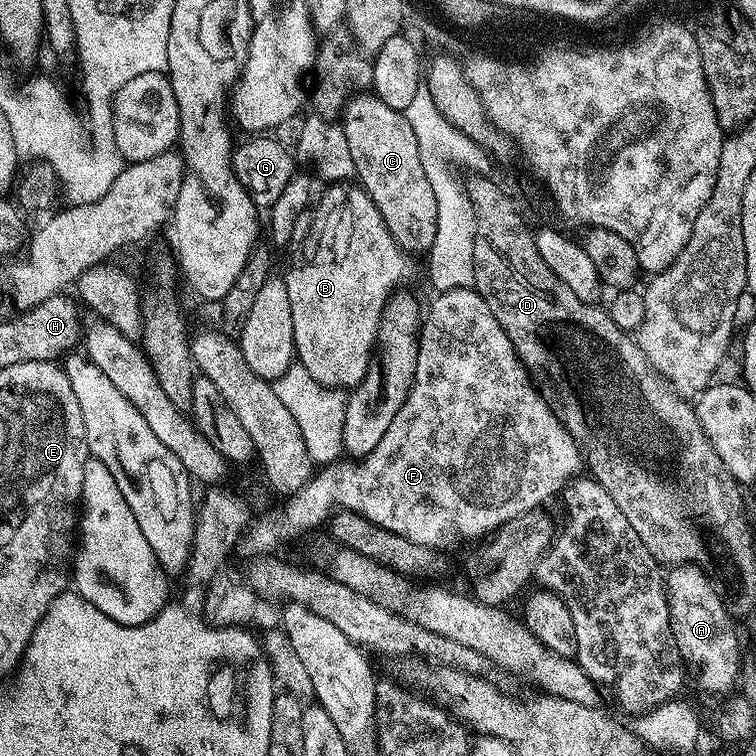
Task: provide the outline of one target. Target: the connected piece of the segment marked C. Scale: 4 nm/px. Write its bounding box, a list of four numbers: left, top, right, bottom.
[342,94,438,253]

